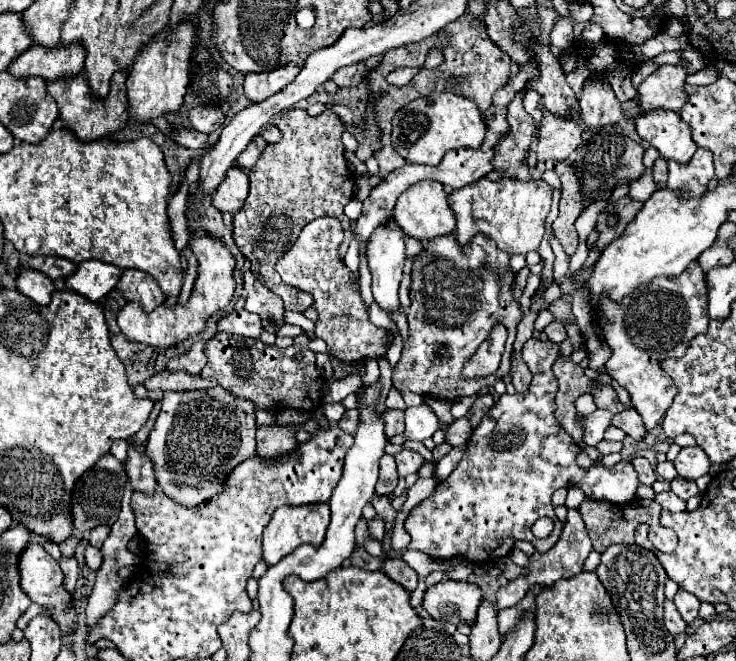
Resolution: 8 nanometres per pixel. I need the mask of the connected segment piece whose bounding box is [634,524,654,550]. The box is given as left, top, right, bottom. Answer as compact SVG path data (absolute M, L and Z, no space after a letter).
M640 524L638 528L636 528L636 544L638 546L642 546L642 548L648 548L648 550L652 550L654 546L652 546L652 542L648 540L648 524Z

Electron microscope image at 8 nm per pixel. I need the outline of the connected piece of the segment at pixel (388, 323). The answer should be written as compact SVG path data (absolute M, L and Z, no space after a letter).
M374 301L369 307L369 316L372 323L379 328L392 329L395 333L398 330L396 324L389 317L388 313L384 311L376 301Z

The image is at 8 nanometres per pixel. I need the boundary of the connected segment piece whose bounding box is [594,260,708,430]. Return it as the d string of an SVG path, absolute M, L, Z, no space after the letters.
M694 260L680 276L658 276L644 284L644 288L636 288L622 304L604 300L604 304L594 310L602 336L608 340L608 348L612 348L612 356L606 364L608 374L630 392L632 404L648 430L658 426L676 396L672 378L660 368L662 360L684 356L692 338L708 330L708 290L702 278L706 278L706 274L698 260Z

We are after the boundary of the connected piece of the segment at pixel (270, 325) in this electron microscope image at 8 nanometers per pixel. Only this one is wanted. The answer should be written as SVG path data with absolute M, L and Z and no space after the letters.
M248 272L244 276L244 290L246 290L244 310L258 314L264 324L264 330L274 334L284 324L284 320L282 320L284 306L282 306L280 296L276 296L266 286L262 286L262 282L258 278L254 278L252 272Z

